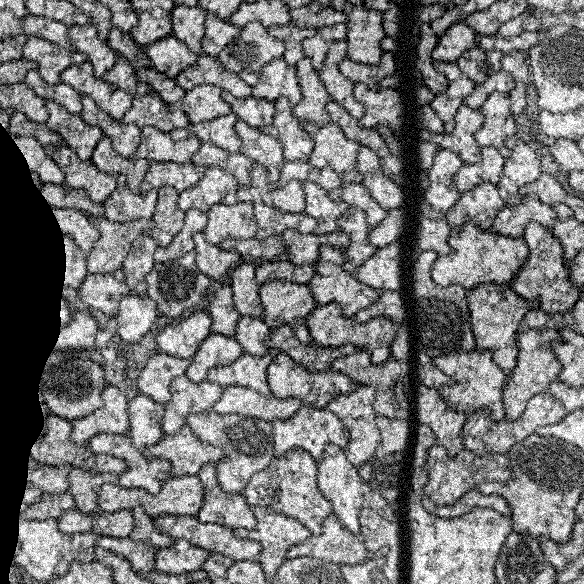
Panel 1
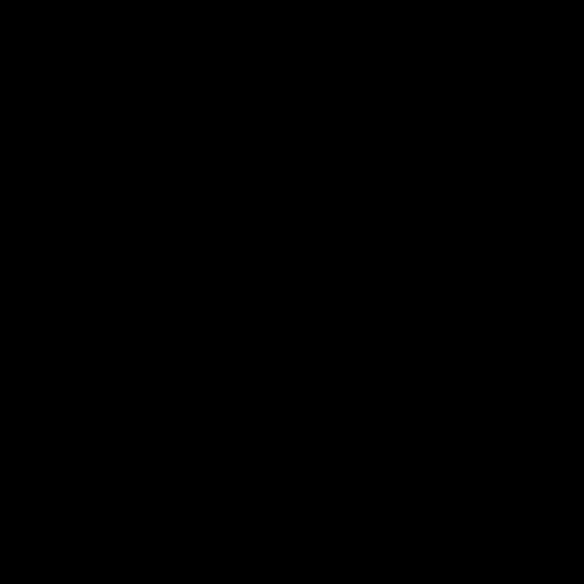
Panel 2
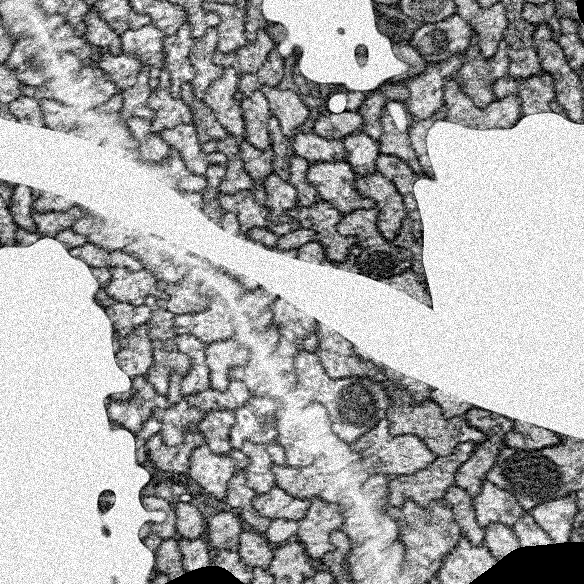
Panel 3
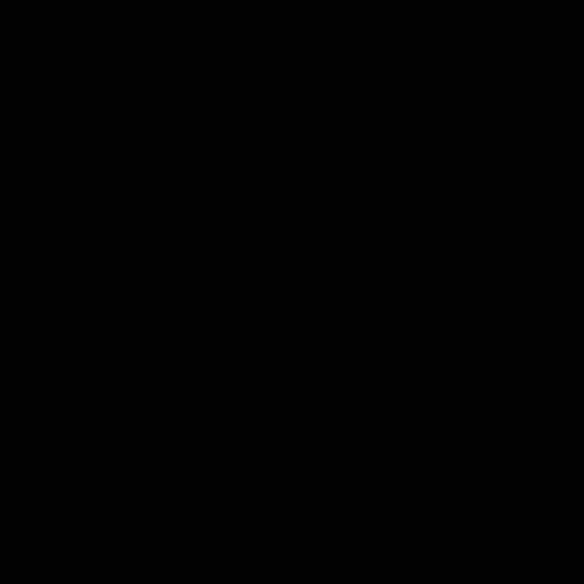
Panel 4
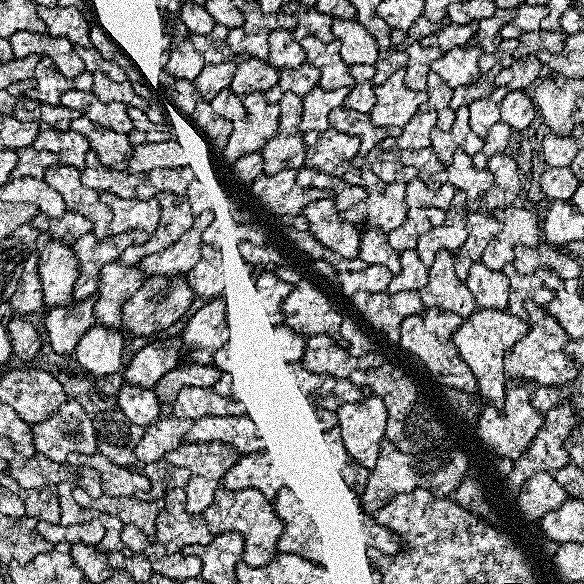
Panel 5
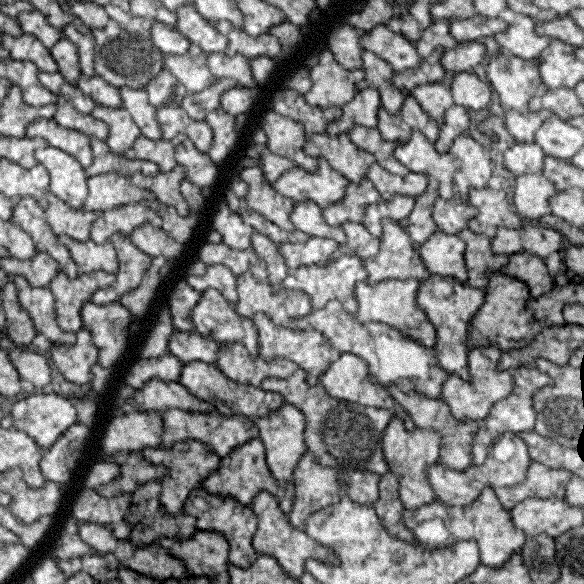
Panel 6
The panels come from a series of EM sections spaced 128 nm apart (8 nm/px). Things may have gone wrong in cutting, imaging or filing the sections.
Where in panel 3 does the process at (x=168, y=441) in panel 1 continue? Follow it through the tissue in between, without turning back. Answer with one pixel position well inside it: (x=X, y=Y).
(x=477, y=76)

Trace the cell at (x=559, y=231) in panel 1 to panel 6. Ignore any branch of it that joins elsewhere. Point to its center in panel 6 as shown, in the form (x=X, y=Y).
(x=531, y=269)

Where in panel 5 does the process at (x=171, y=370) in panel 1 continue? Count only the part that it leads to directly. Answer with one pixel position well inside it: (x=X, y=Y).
(x=141, y=407)

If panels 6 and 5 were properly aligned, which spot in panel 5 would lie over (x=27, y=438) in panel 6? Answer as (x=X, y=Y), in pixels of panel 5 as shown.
(x=20, y=415)

